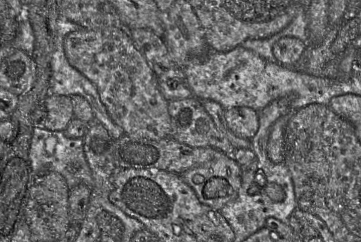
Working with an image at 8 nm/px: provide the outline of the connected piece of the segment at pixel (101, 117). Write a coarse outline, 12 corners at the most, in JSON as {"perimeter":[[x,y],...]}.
{"perimeter":[[57,20],[51,93],[78,95],[112,140],[124,131],[111,119],[96,86],[65,56],[65,37],[81,26]]}

